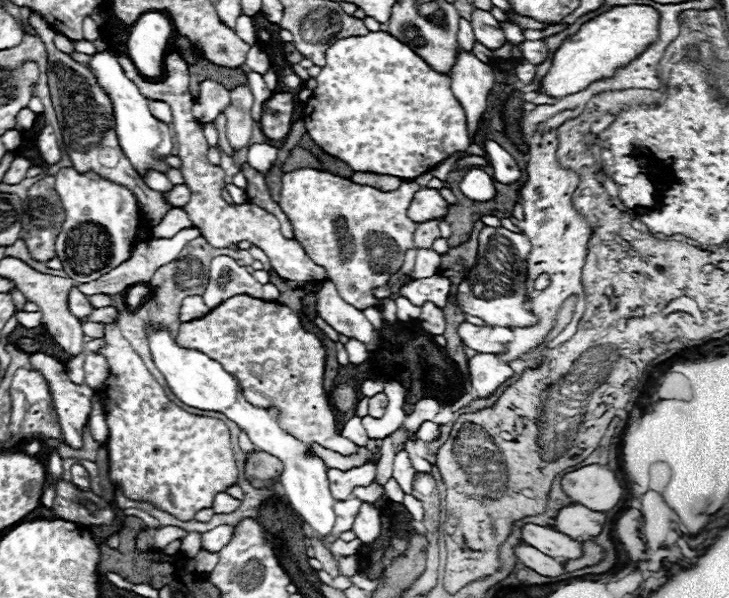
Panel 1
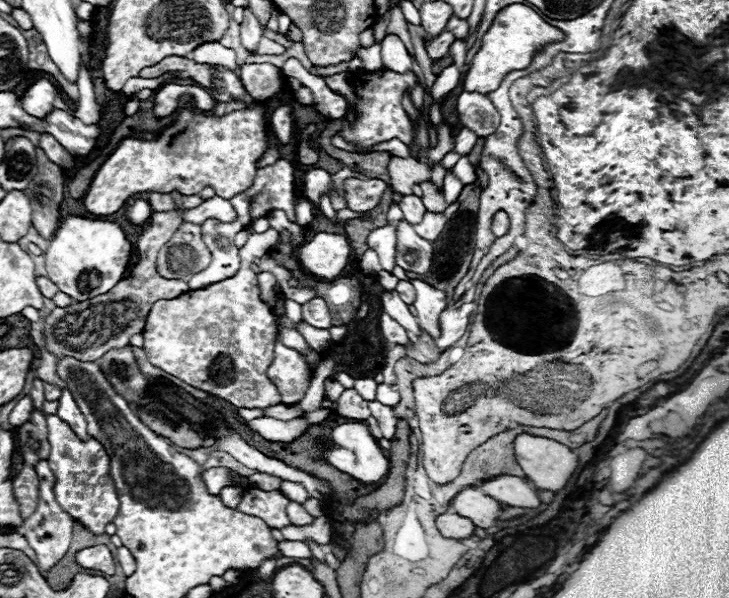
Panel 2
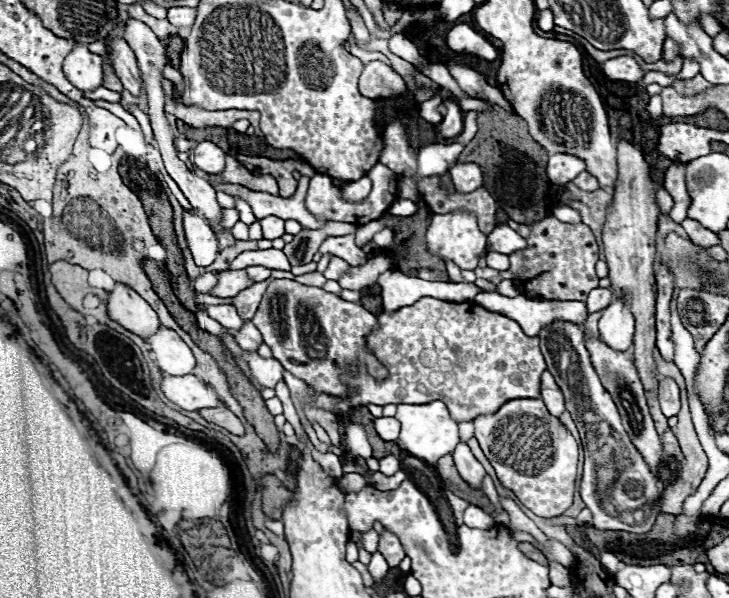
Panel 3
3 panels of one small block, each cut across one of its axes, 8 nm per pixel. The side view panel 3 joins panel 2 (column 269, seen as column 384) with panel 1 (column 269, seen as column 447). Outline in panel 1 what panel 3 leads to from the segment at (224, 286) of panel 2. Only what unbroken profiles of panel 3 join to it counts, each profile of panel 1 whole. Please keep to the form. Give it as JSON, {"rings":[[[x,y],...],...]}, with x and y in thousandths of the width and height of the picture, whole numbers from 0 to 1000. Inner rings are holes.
{"rings":[[[326,492],[307,502],[283,528],[250,538],[241,572],[250,582],[291,595],[310,622],[318,622],[329,635],[343,676],[362,682],[381,679],[384,712],[409,736],[455,749],[469,763],[491,756],[486,739],[464,726],[458,689],[444,656],[447,585],[431,559],[414,548],[412,532],[395,512]]]}

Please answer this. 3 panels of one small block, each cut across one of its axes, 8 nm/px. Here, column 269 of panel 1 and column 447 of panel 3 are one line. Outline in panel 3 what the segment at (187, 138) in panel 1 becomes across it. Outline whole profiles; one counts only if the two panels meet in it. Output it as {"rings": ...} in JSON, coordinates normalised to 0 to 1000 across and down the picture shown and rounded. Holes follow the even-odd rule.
{"rings":[[[623,351],[615,358],[595,358],[584,388],[584,401],[587,401],[587,418],[593,425],[601,425],[606,435],[612,431],[623,435],[634,452],[650,452],[656,445],[658,425],[667,418],[667,391],[656,385],[650,355]]]}

